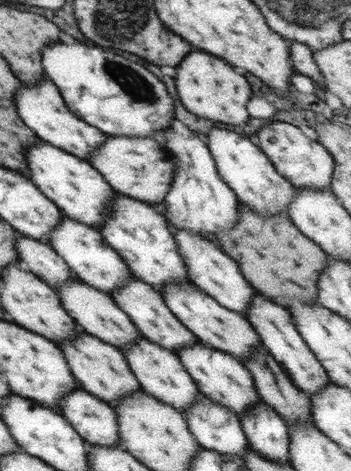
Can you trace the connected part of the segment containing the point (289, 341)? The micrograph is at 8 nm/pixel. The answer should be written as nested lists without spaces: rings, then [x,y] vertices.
[[[257,293],[257,296],[251,300],[249,308],[243,314],[249,321],[249,324],[259,335],[263,346],[273,355],[273,358],[287,371],[291,377],[292,383],[301,391],[311,393],[320,391],[330,380],[327,371],[321,366],[321,363],[315,358],[311,349],[305,344],[303,337],[295,328],[292,314],[279,304],[273,304],[267,297]]]

